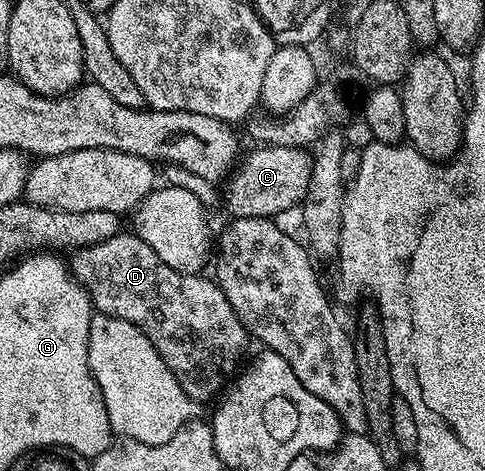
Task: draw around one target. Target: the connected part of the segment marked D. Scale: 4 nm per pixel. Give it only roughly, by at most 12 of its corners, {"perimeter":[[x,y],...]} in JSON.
{"perimeter":[[121,233],[73,252],[93,308],[134,324],[200,403],[250,336],[203,274]]}

